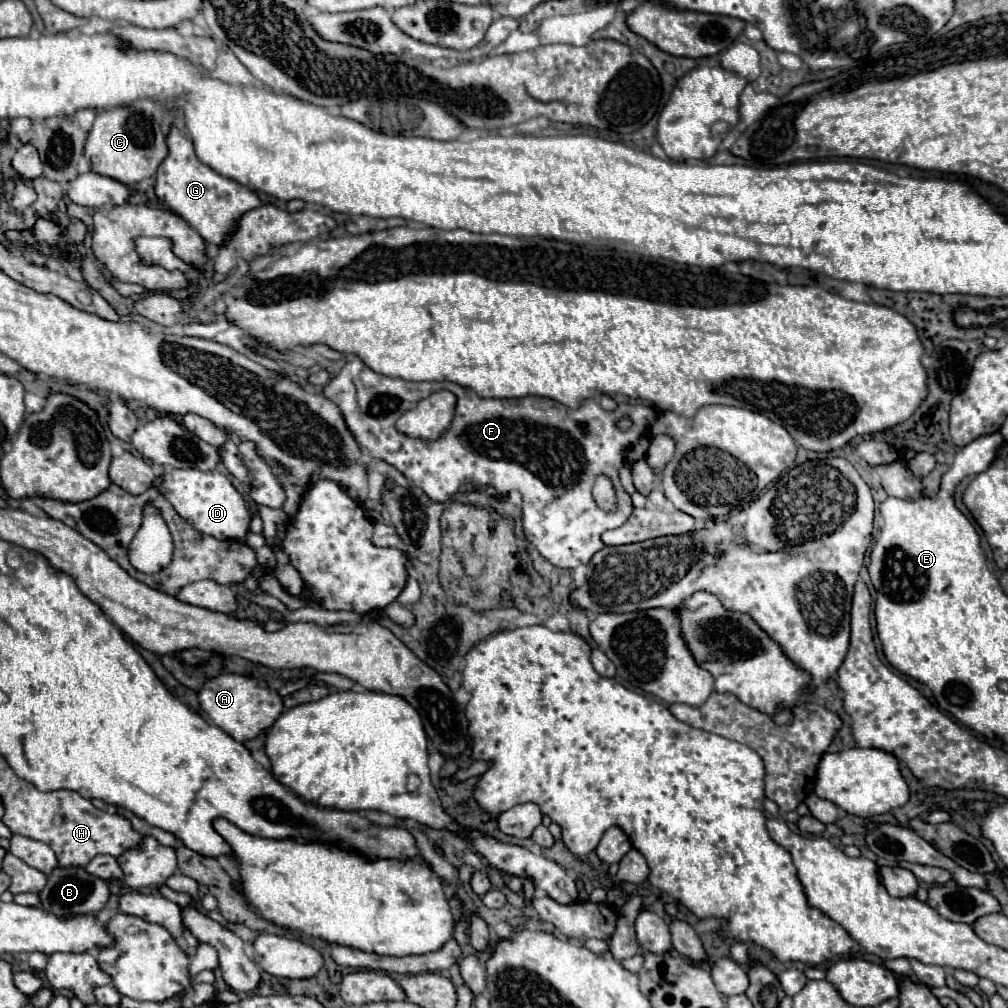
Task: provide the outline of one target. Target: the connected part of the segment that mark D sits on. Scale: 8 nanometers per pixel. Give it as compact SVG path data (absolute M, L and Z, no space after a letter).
M172 469L164 471L154 479L154 487L164 493L172 503L176 513L188 521L202 535L212 535L216 539L236 539L244 541L250 523L250 511L234 489L234 485L218 471L200 471L200 469Z

